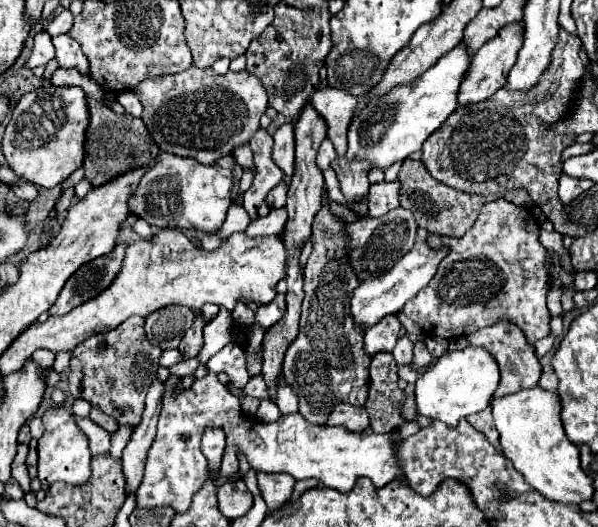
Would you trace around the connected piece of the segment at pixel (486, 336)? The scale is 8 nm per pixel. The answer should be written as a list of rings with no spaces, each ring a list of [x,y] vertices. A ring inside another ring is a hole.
[[[499,321],[491,327],[483,327],[479,329],[475,335],[467,337],[471,341],[471,345],[475,347],[483,347],[487,351],[491,351],[491,355],[497,359],[499,363],[499,369],[501,369],[501,383],[495,391],[493,397],[503,397],[503,395],[511,395],[511,393],[517,393],[521,389],[531,389],[537,385],[539,377],[541,377],[541,363],[535,355],[535,347],[525,339],[523,331],[515,325],[515,323],[509,323],[509,321]]]

